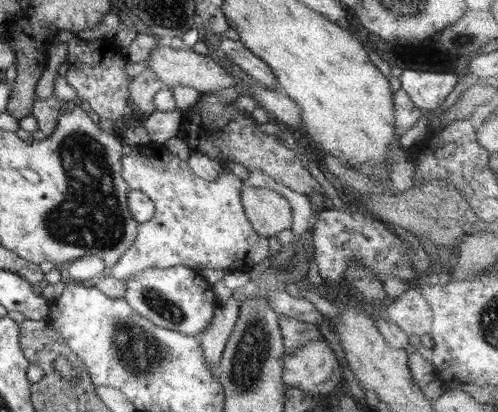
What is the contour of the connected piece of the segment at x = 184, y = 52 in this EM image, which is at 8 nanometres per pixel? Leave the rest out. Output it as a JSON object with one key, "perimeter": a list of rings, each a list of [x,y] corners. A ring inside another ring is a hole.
{"perimeter":[[[160,44],[158,47],[151,52],[151,56],[147,59],[147,69],[151,69],[168,88],[172,89],[181,85],[181,87],[191,87],[197,89],[199,93],[207,94],[213,93],[214,91],[231,89],[240,89],[239,81],[233,75],[229,75],[221,65],[217,64],[216,58],[212,55],[199,55],[197,51],[193,51],[192,48],[172,49],[169,45]]]}

